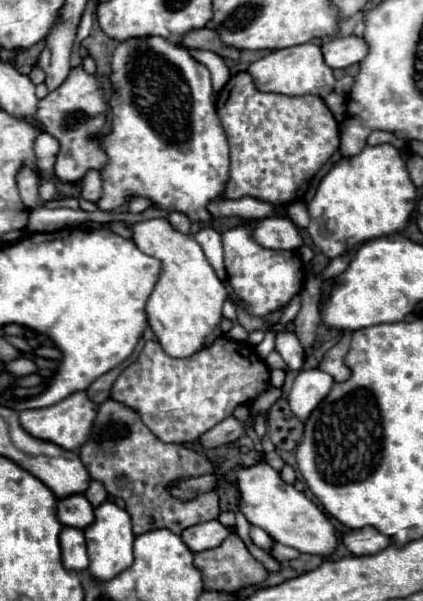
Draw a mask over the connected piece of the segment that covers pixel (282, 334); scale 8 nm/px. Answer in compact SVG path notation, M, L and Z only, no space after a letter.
M272 323L268 329L276 331L276 345L274 349L280 353L280 357L288 363L290 371L300 371L304 363L304 349L298 341L298 337L286 329L282 323Z

